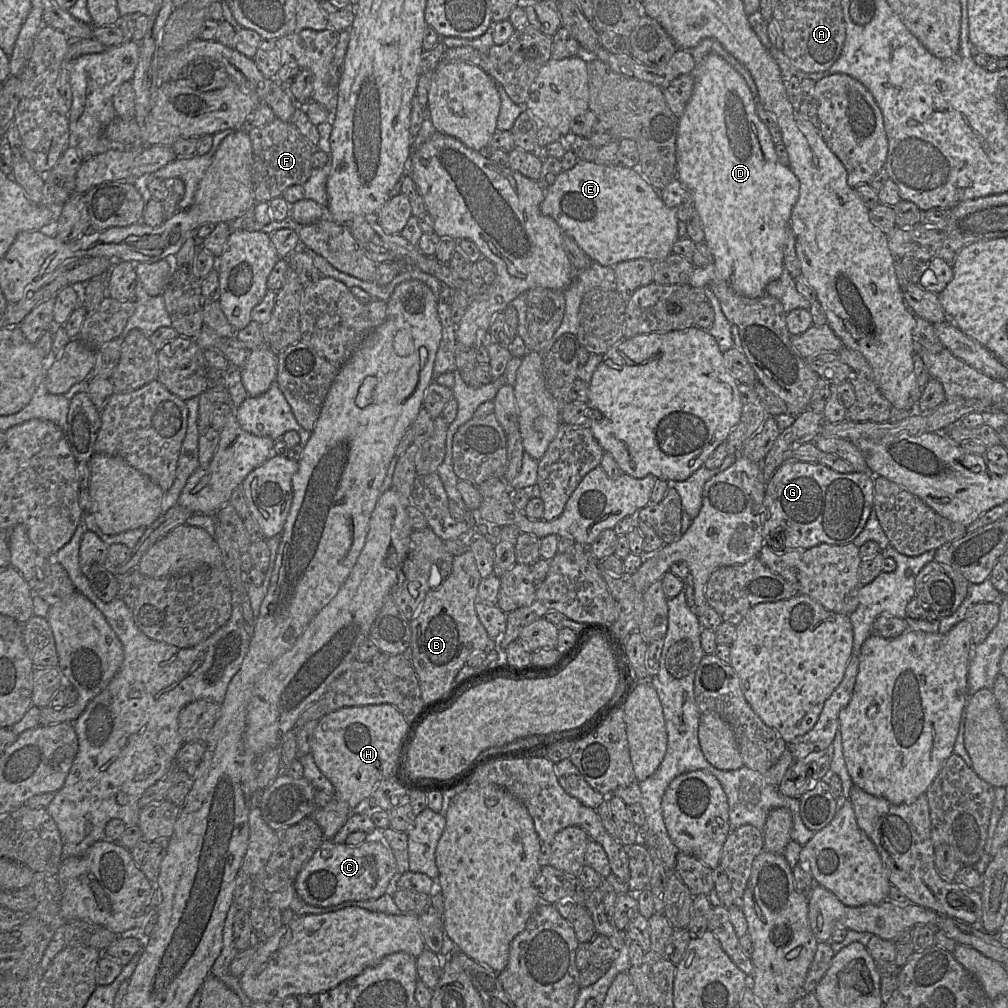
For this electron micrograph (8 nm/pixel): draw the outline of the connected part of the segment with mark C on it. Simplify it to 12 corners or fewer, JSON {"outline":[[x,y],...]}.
{"outline":[[324,839],[294,888],[307,904],[377,900],[398,876],[382,840]]}

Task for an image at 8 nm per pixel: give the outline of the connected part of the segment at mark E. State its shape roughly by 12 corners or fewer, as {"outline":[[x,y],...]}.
{"outline":[[579,160],[540,205],[595,262],[663,260],[675,210],[635,169]]}

